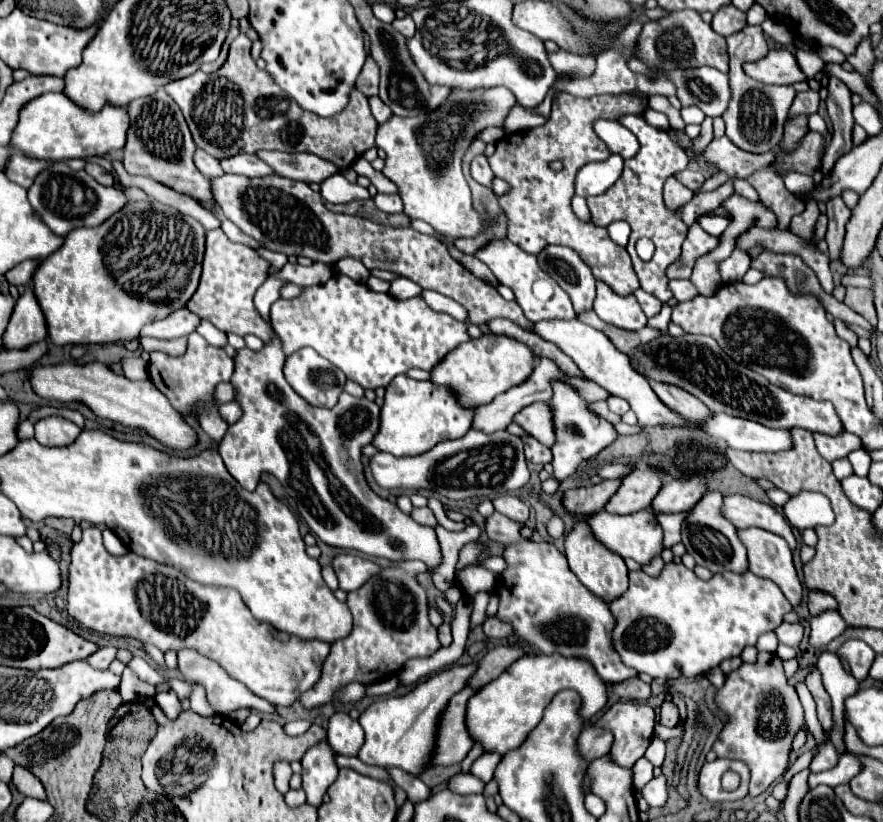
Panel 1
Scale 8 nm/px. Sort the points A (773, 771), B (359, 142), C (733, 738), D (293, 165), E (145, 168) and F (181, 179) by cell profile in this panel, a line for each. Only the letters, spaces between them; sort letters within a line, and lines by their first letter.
A C
B
D
E F

